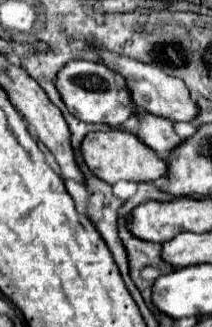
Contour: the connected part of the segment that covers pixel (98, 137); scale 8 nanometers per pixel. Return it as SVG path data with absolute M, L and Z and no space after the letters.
M122 128L108 130L108 132L90 132L82 142L82 156L88 164L88 168L108 184L116 184L120 180L154 182L168 174L166 160L158 158L158 154L154 150L148 150L148 146L144 146L136 138L136 134L126 132Z

